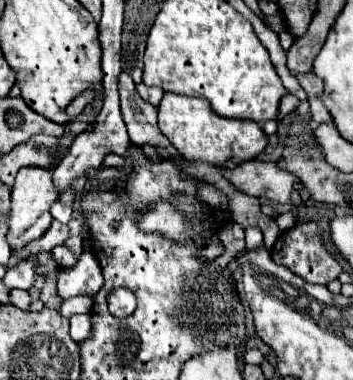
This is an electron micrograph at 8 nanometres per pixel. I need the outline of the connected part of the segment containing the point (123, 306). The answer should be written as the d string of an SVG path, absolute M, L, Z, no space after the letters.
M125 288L113 290L107 300L109 300L109 310L111 310L111 314L117 316L117 318L129 316L129 314L135 310L135 304L137 304L135 294L133 294L131 290L125 290Z

